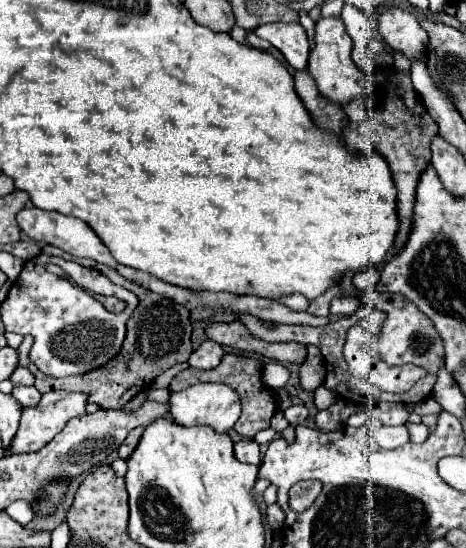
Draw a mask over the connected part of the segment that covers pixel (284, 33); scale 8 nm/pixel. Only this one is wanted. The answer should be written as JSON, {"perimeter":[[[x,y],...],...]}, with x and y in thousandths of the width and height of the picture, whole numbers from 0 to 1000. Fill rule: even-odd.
{"perimeter":[[[575,42],[545,53],[545,60],[579,75],[635,130],[652,130],[661,119],[665,78],[644,42]]]}

